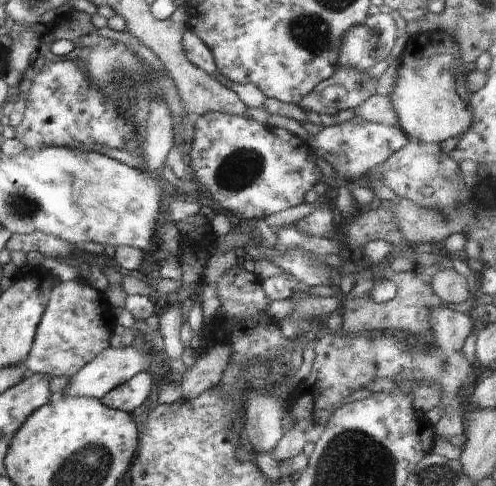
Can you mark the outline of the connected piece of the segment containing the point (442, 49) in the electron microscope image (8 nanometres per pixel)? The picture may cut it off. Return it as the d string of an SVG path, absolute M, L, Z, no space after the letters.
M428 30L409 37L407 44L399 56L400 68L394 82L394 90L390 92L390 104L396 112L399 127L410 141L421 142L422 144L439 144L464 134L472 124L471 106L460 99L456 91L455 73L461 67L460 46L446 30Z

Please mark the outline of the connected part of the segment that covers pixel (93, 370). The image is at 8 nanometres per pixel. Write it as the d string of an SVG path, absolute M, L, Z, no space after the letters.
M130 346L130 348L108 347L104 352L100 352L94 360L83 366L75 376L70 377L68 388L60 395L83 396L84 398L96 398L96 400L100 400L113 388L128 382L138 372L146 370L148 364L150 364L150 352L151 350L148 348L140 351L133 346Z

